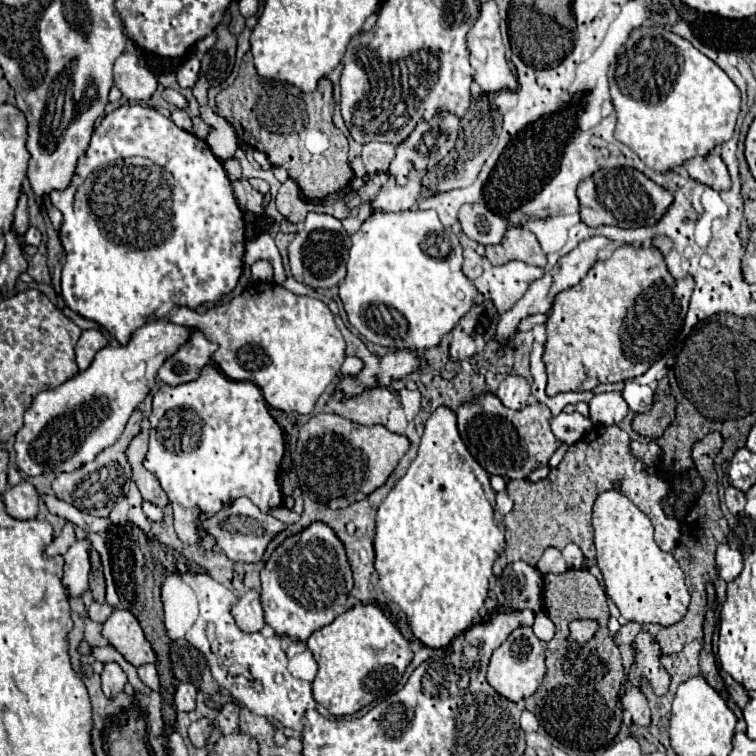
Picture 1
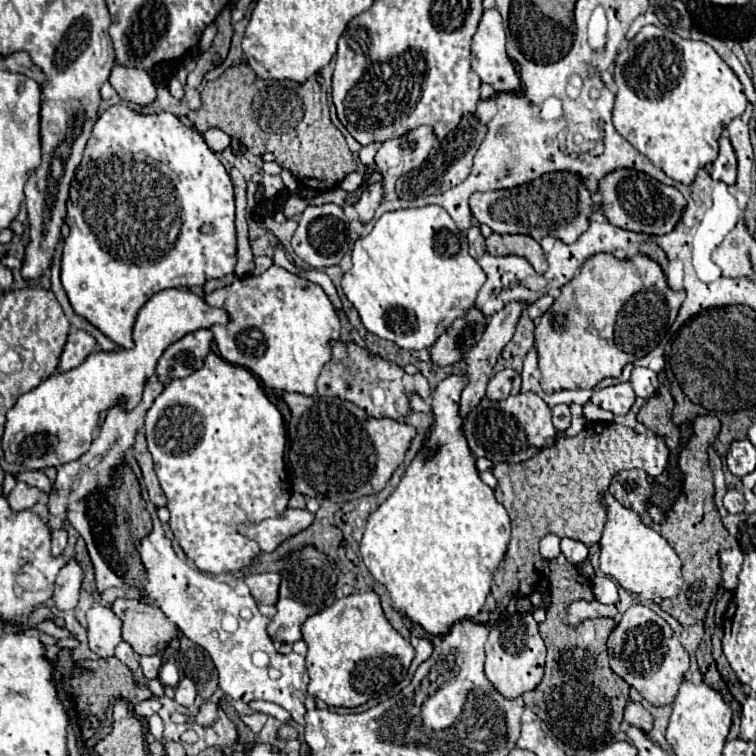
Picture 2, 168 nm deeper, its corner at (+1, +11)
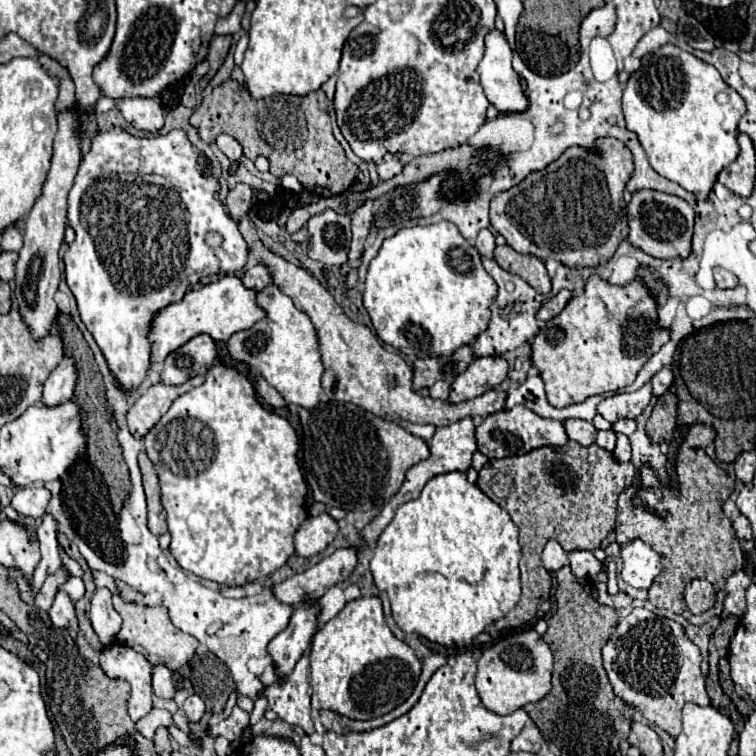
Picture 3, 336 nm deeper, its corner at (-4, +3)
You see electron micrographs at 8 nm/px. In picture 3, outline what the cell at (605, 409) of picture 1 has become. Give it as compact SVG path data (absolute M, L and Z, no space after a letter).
M643 385L643 389L635 393L615 393L607 399L603 399L597 407L599 415L603 415L607 421L615 423L619 419L635 419L643 413L643 409L649 405L653 397L651 385Z

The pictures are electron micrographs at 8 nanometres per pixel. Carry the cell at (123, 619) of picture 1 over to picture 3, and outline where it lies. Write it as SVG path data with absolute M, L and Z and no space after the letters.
M113 595L113 607L123 617L123 627L117 635L117 639L129 647L133 647L137 653L141 653L147 661L153 665L165 665L171 671L179 671L193 655L199 645L199 641L181 629L177 629L171 619L169 611L165 607L141 607L135 603L127 603L121 597Z

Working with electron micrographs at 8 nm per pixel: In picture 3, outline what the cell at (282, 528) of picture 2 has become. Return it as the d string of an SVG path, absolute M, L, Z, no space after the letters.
M329 513L309 517L295 533L295 551L301 557L319 555L337 535L337 521Z

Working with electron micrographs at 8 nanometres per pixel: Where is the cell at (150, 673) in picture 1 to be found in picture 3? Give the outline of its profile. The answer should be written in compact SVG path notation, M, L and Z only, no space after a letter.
M157 665L153 669L153 693L161 699L173 699L173 695L175 695L171 671L163 665Z

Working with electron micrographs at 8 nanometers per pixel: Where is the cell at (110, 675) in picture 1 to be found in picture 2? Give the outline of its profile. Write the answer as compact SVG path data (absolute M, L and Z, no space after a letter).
M92 607L88 611L88 643L92 645L94 653L102 659L114 657L120 637L122 623L114 617L110 607Z

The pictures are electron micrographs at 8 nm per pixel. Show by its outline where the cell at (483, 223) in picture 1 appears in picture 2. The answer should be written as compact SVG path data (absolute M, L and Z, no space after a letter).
M548 173L512 191L474 193L468 203L478 223L488 225L494 233L524 233L536 241L552 235L564 243L574 243L588 229L588 215L592 211L590 193L572 173Z

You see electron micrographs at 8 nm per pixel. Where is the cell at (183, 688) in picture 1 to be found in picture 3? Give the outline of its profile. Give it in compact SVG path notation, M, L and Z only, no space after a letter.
M191 695L191 697L187 697L183 711L191 723L199 723L199 719L205 715L205 703L199 695Z

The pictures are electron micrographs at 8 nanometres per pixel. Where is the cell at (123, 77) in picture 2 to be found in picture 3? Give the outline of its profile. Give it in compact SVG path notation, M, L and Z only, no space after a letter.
M119 99L117 105L123 117L139 131L157 133L165 125L165 113L157 99Z

